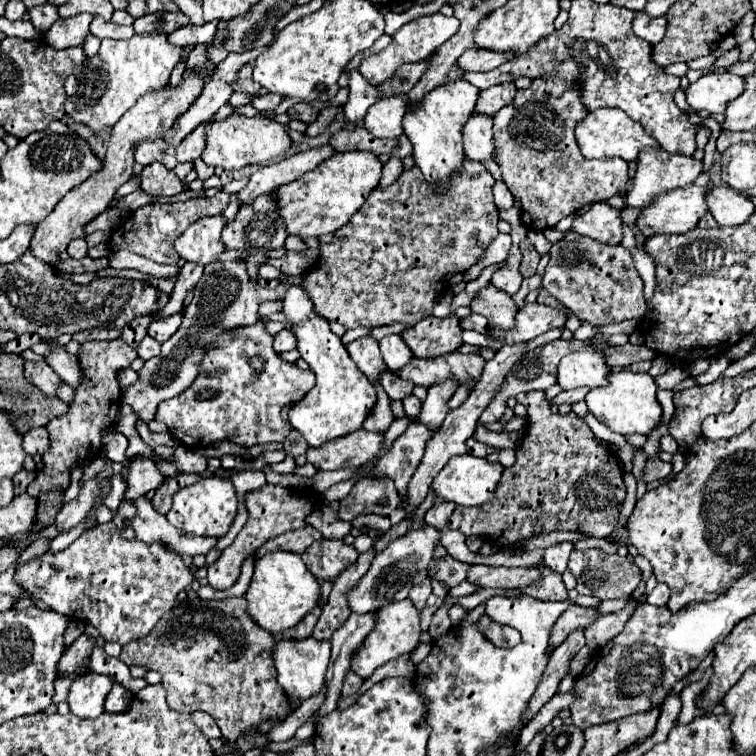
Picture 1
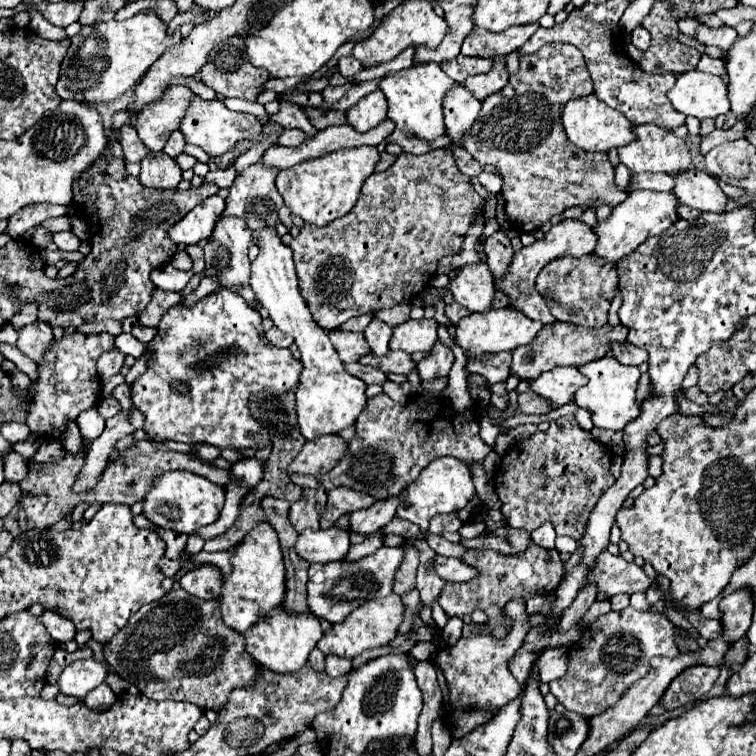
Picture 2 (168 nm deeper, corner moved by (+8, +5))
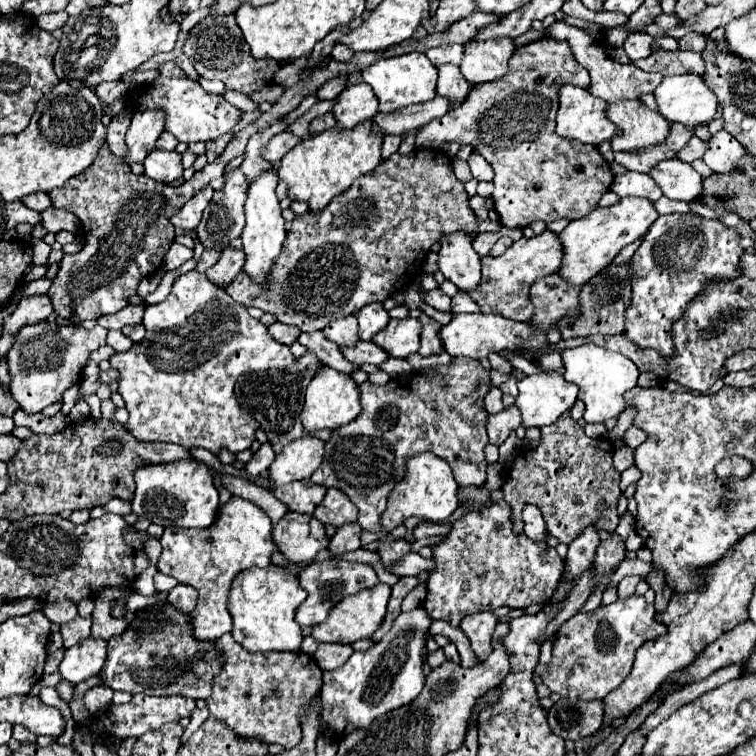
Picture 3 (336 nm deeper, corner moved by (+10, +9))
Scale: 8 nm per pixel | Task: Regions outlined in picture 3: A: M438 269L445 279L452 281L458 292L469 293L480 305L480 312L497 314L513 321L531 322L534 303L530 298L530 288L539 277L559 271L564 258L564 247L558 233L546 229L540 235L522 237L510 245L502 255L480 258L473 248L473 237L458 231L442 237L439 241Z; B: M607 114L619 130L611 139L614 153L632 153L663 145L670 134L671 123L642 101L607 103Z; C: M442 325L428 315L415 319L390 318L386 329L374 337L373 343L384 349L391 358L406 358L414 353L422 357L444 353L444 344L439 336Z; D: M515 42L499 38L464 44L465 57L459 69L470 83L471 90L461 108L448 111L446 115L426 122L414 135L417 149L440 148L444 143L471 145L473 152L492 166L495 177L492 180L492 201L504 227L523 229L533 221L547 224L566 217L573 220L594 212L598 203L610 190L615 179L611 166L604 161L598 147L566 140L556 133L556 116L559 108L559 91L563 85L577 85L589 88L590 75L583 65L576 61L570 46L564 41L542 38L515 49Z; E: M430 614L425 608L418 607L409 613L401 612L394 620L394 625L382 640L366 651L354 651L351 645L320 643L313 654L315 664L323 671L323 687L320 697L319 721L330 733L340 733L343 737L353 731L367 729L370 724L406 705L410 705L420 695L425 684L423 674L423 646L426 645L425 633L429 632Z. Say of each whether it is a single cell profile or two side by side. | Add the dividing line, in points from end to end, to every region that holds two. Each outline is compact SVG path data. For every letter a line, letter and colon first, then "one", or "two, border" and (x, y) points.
A: two, border (481, 258), (480, 279), (475, 289), (469, 293)
B: one
C: two, border (419, 318), (421, 333), (419, 336), (418, 352)
D: two, border (515, 49), (508, 59), (507, 71), (502, 76), (471, 86)
E: two, border (353, 650), (343, 664), (323, 672)

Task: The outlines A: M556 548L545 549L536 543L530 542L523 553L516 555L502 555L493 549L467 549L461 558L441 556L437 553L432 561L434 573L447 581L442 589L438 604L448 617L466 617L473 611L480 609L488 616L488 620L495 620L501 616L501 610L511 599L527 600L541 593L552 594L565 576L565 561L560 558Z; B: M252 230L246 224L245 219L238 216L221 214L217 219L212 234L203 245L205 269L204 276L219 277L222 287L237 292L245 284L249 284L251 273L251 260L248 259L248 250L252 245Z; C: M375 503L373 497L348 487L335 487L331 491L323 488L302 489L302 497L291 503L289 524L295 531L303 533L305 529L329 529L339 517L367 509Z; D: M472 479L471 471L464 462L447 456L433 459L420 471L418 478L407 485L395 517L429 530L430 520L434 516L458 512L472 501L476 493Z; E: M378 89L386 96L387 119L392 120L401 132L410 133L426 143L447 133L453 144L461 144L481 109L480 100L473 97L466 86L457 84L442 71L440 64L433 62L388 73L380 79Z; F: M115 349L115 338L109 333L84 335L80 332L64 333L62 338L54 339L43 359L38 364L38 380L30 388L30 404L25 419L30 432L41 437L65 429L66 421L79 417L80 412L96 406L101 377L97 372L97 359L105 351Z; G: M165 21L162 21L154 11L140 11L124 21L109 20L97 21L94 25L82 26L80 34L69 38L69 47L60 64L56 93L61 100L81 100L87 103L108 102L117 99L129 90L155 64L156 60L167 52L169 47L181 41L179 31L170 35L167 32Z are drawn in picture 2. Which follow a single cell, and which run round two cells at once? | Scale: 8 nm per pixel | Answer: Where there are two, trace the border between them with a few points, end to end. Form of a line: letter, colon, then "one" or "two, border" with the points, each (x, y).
A: two, border (460, 559), (472, 566), (478, 574), (473, 579), (447, 582)
B: one
C: two, border (328, 492), (326, 504), (319, 518), (319, 527)
D: one
E: two, border (456, 83), (442, 99), (443, 124), (446, 132)
F: one
G: one

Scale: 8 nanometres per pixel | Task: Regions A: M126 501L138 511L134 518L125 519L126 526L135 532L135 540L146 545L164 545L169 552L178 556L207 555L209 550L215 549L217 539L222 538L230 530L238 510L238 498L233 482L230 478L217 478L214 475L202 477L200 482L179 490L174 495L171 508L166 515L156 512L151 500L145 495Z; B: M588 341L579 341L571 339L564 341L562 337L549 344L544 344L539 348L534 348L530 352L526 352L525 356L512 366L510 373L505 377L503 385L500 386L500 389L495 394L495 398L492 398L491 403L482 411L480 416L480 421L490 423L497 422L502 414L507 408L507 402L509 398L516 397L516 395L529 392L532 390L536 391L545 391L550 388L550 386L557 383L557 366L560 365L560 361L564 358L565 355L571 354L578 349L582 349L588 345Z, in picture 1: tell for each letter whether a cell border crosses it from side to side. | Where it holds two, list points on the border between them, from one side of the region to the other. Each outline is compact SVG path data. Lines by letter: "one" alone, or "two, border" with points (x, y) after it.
A: two, border (165, 515), (173, 525), (185, 532), (210, 536), (216, 539)
B: one

